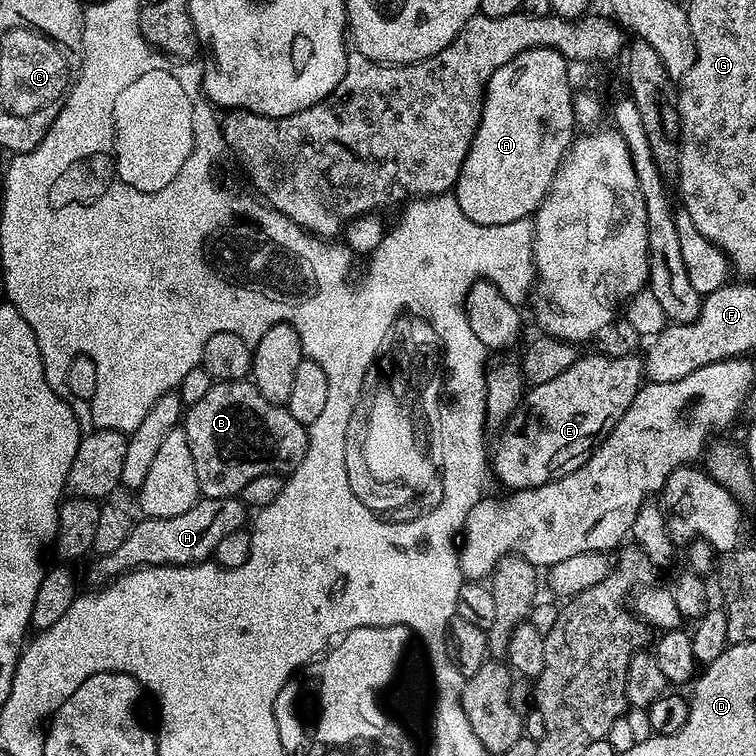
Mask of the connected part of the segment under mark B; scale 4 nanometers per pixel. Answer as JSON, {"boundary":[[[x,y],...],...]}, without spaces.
{"boundary":[[[217,380],[213,382],[210,390],[206,390],[204,397],[199,402],[194,402],[185,411],[182,417],[182,427],[186,434],[186,442],[190,442],[190,454],[194,454],[194,470],[198,470],[201,497],[209,500],[227,500],[235,497],[244,489],[246,482],[251,482],[253,478],[258,478],[260,474],[270,474],[271,472],[277,474],[291,473],[292,469],[297,468],[304,461],[304,455],[308,449],[307,427],[302,422],[298,422],[298,418],[294,418],[294,414],[290,414],[287,407],[274,402],[266,402],[266,398],[262,398],[262,394],[257,390],[255,384],[248,380]]]}

